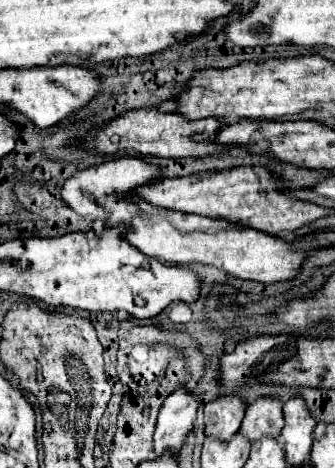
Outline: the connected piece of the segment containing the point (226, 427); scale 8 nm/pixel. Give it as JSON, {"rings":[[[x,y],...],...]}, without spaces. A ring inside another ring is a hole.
{"rings":[[[219,396],[205,404],[205,434],[229,440],[237,434],[245,414],[241,396]]]}

